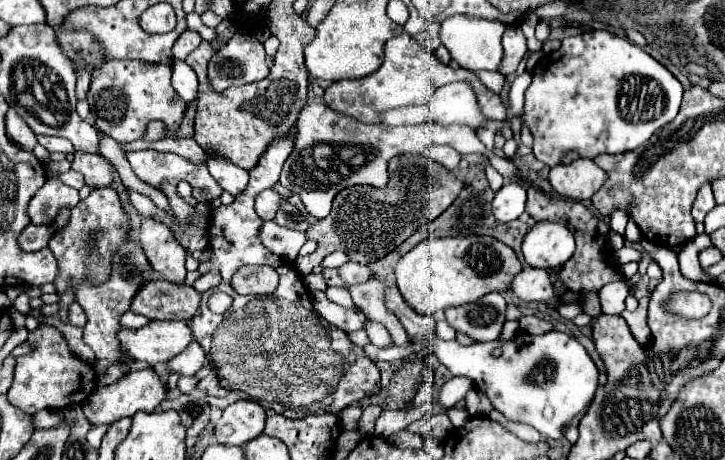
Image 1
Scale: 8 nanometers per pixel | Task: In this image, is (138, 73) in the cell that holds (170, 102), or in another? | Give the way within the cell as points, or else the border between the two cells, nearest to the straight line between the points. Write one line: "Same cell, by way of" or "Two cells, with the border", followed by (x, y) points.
Same cell, by way of (152, 90)

